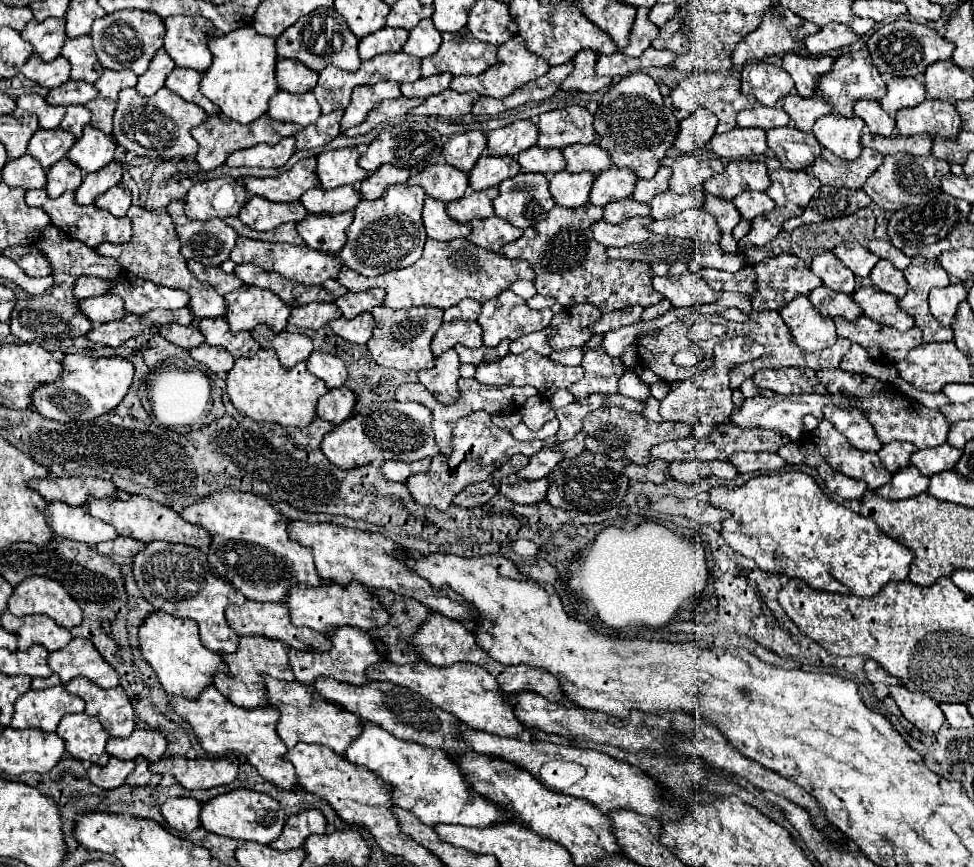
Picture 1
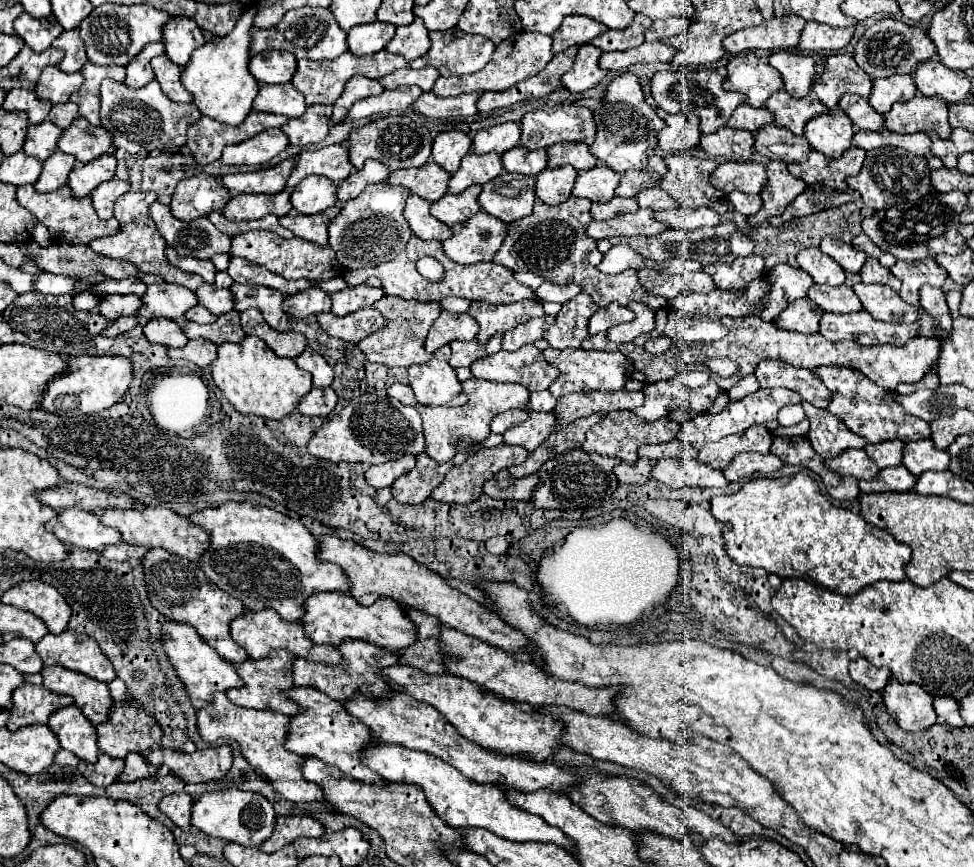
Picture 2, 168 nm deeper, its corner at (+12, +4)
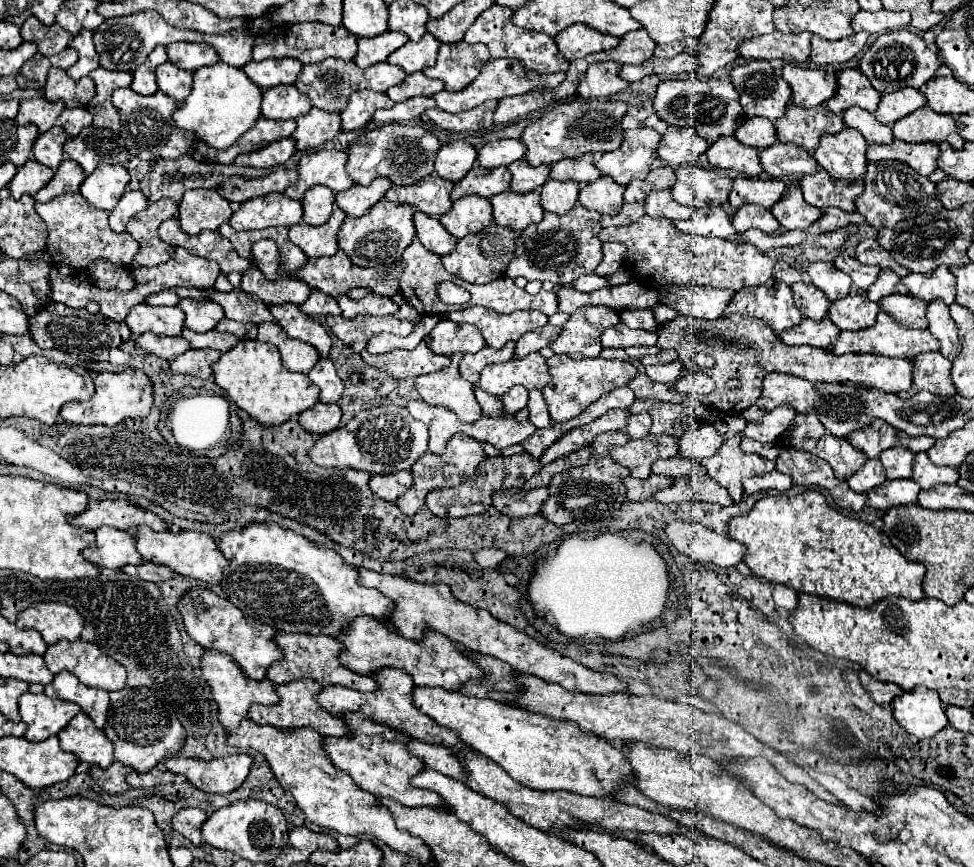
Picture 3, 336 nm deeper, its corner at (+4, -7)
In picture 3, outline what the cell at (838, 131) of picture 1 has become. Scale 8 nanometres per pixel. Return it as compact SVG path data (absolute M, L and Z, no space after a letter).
M843 128L835 136L821 136L819 146L813 150L813 158L821 168L829 172L833 180L855 182L865 174L865 140L861 132Z

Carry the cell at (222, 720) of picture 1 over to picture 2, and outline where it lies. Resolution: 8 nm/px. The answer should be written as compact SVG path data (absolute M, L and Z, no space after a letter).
M215 693L213 703L207 709L197 711L197 733L201 741L215 743L217 739L233 739L239 743L243 757L247 763L257 771L259 777L269 781L277 793L293 803L309 803L309 801L323 801L323 791L319 785L309 783L301 775L303 757L289 753L283 747L287 735L289 717L277 711L255 711L233 705L225 693Z

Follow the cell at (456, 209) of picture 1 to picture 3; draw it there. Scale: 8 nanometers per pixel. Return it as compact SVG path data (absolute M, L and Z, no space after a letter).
M465 196L453 202L451 212L439 216L439 222L455 236L463 238L467 234L477 234L487 228L493 220L491 202L483 196Z

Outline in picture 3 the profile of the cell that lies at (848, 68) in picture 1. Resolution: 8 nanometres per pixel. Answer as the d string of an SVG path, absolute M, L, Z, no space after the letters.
M859 68L841 70L837 82L839 82L837 94L825 102L833 114L841 116L851 106L859 106L865 108L867 112L875 112L881 96L875 88L871 88L871 82L859 72Z

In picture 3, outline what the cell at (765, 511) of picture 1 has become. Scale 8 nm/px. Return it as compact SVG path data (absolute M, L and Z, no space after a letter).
M807 490L793 498L787 496L763 496L747 516L733 518L729 522L729 536L745 544L745 564L755 576L761 576L773 584L785 584L797 592L829 596L851 606L871 606L887 596L901 596L909 600L923 600L923 576L925 568L917 560L907 560L889 542L889 538L875 526L847 518L831 508L825 496L817 490Z

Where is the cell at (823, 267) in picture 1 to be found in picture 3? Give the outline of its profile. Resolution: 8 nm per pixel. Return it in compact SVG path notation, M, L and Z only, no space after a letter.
M813 262L813 264L809 264L807 274L809 274L811 282L819 290L823 290L831 302L849 294L851 278L847 274L839 272L831 262Z

